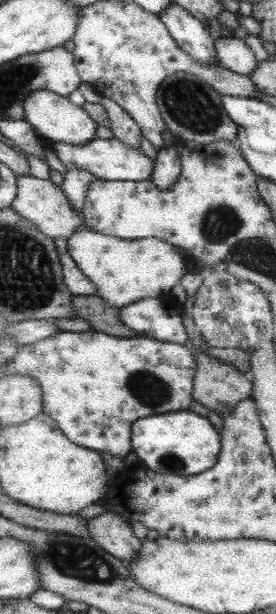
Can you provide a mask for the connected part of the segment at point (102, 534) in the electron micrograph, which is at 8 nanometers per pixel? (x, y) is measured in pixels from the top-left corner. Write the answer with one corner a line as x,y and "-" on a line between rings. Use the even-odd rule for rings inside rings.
105,512
89,518
87,527
90,536
101,547
125,563
129,562
142,547
142,541
133,535
127,519
119,513

